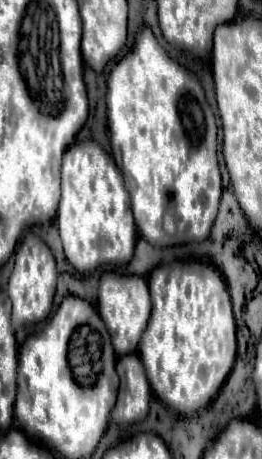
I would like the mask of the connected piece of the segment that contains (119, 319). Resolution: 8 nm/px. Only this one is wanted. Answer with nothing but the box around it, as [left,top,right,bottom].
[99,273,151,355]

